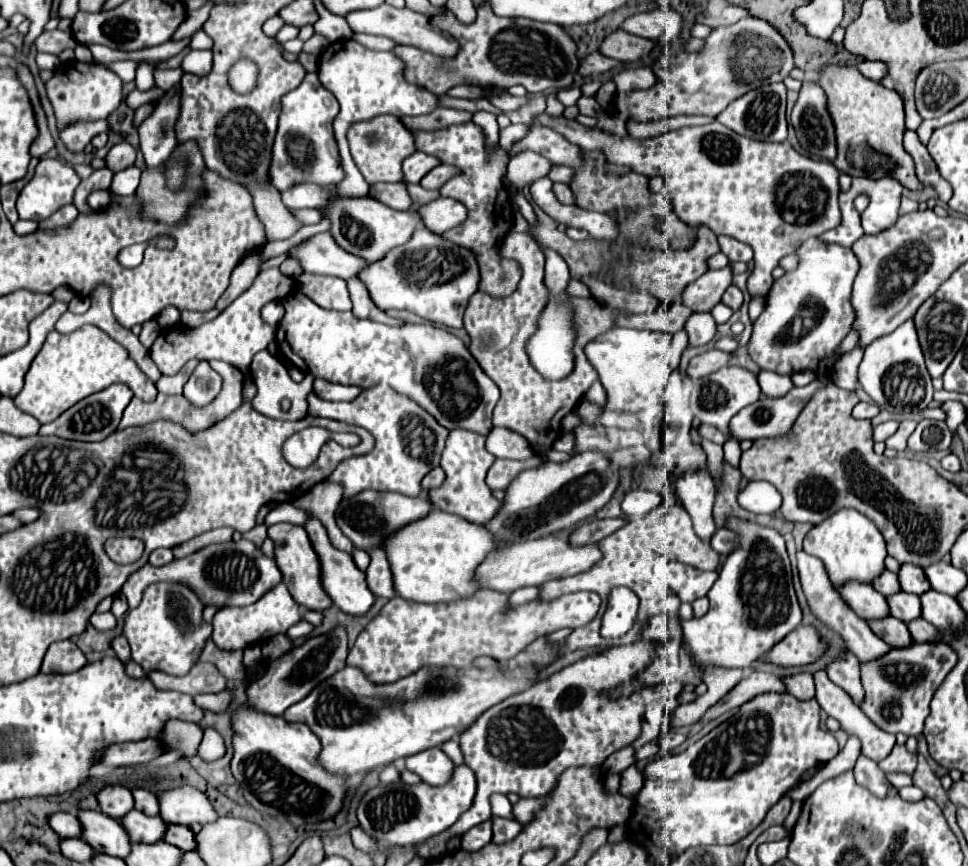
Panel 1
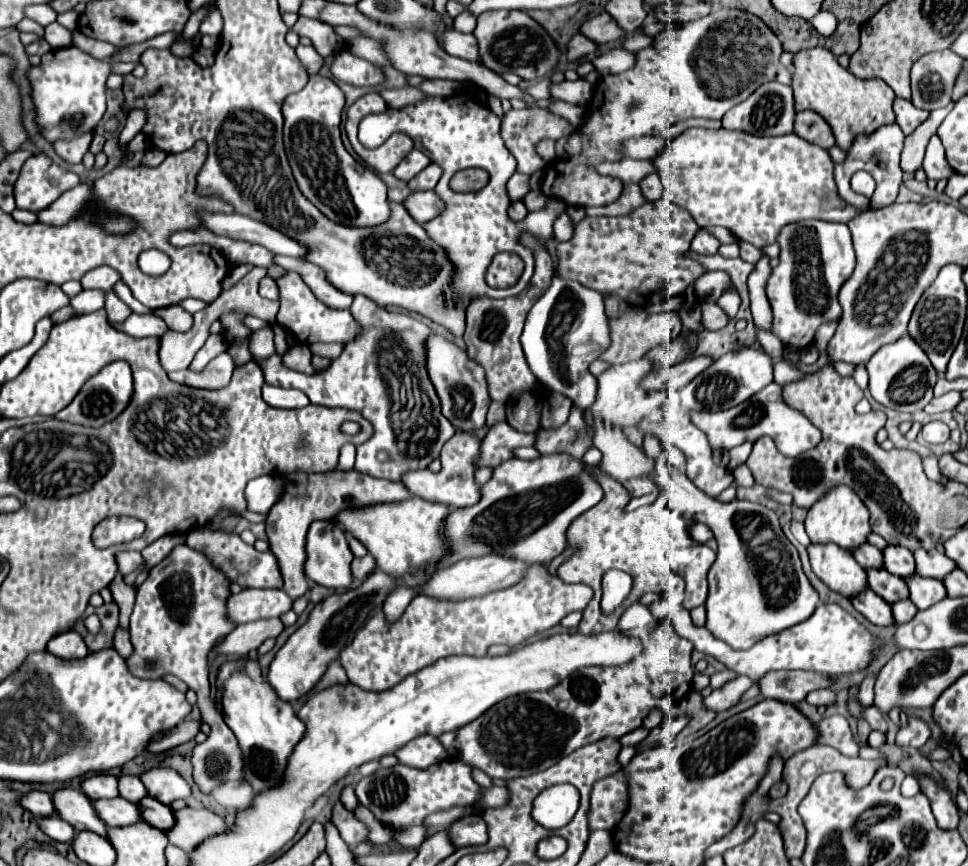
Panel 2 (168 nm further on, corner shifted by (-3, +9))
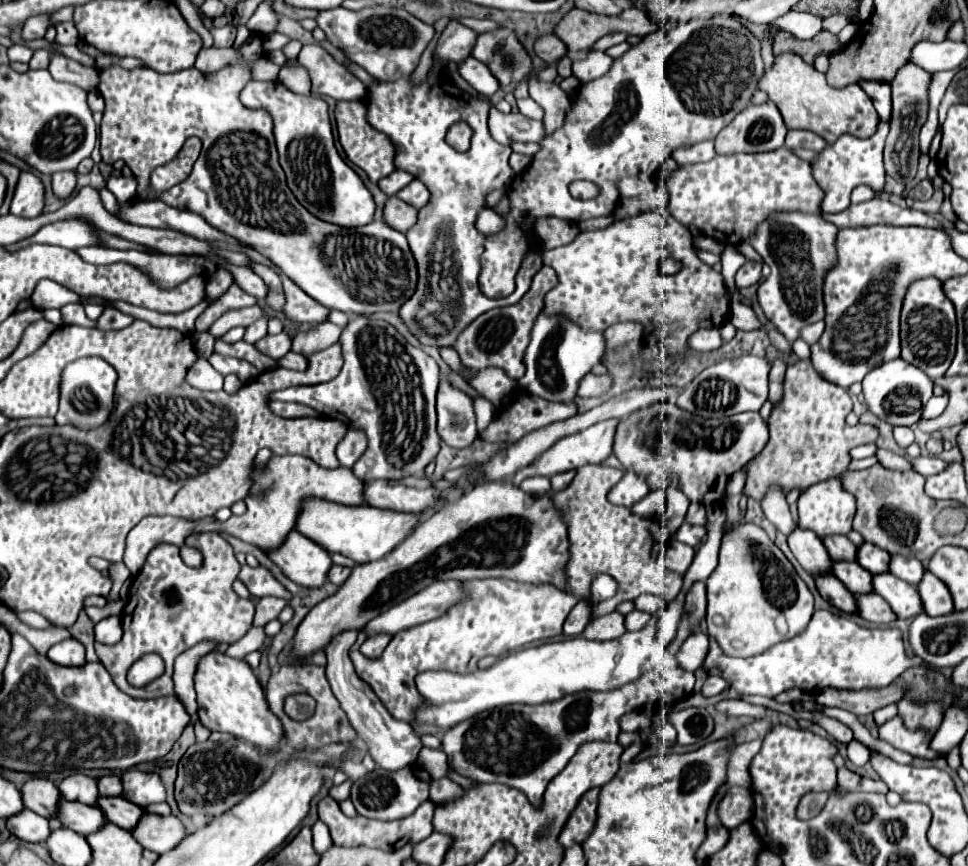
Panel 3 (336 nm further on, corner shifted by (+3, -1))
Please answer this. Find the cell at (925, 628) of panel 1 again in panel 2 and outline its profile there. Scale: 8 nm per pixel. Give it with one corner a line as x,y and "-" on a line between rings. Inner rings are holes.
903,599
903,601
893,603
891,609
893,609
893,617
895,617
897,625
911,621
911,617
915,617
915,613
919,611
919,609
915,609
915,605
911,605
909,599

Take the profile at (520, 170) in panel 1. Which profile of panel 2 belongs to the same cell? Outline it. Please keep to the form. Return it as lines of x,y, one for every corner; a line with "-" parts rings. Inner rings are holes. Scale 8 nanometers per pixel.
515,173
509,183
507,183
507,191
511,201
519,201
529,193
529,175
525,173

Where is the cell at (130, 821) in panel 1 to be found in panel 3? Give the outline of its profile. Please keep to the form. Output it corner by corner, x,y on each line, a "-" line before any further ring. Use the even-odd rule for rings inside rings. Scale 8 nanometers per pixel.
61,799
61,825
87,837
105,825
105,817
97,807
85,807
83,803

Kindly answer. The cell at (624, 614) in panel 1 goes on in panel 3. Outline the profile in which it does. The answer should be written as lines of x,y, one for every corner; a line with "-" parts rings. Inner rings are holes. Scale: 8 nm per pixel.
597,575
597,579
593,579
593,587
591,587
591,601
599,603
605,599
611,599
617,591
617,581
613,581
609,575

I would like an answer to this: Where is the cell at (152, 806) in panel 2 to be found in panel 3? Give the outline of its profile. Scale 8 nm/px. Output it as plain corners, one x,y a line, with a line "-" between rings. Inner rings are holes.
101,797
97,799
97,807
105,811
105,819
109,819
109,823
115,823
127,831
131,831
143,815
143,809
129,803
125,797

